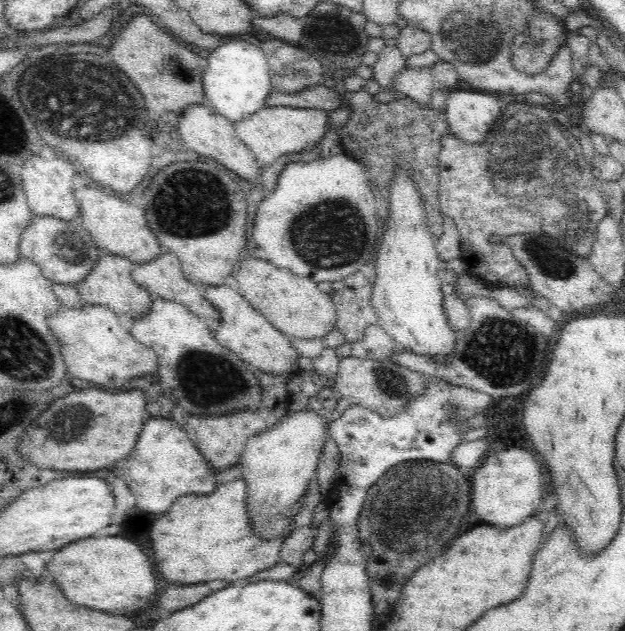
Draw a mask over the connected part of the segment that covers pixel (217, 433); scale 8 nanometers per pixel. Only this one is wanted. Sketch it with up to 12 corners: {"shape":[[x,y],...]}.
{"shape":[[254,372],[259,412],[197,416],[185,432],[217,470],[288,408],[291,373]]}

